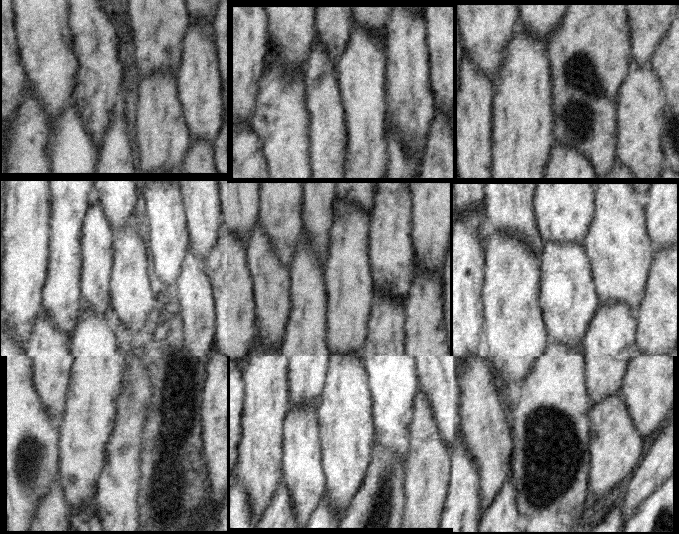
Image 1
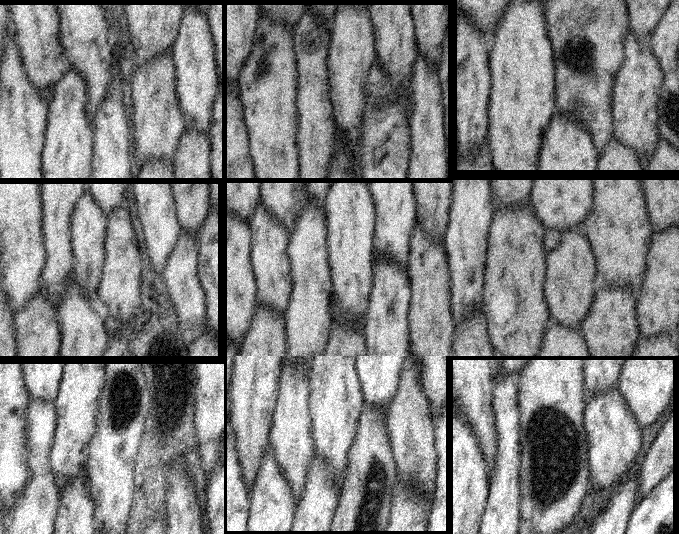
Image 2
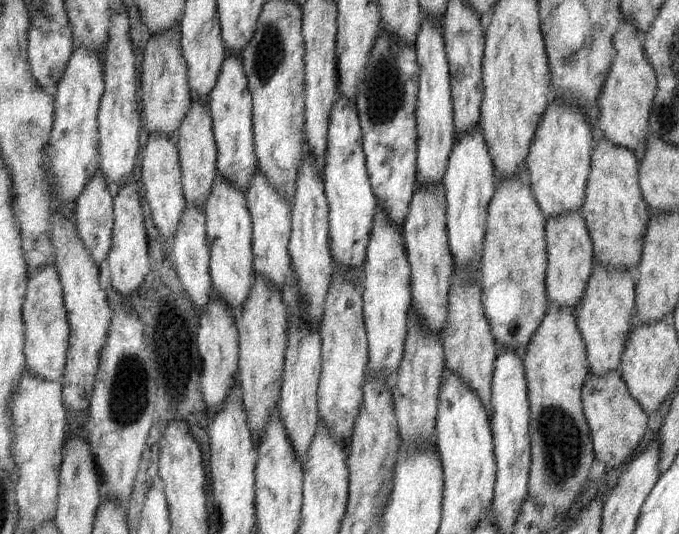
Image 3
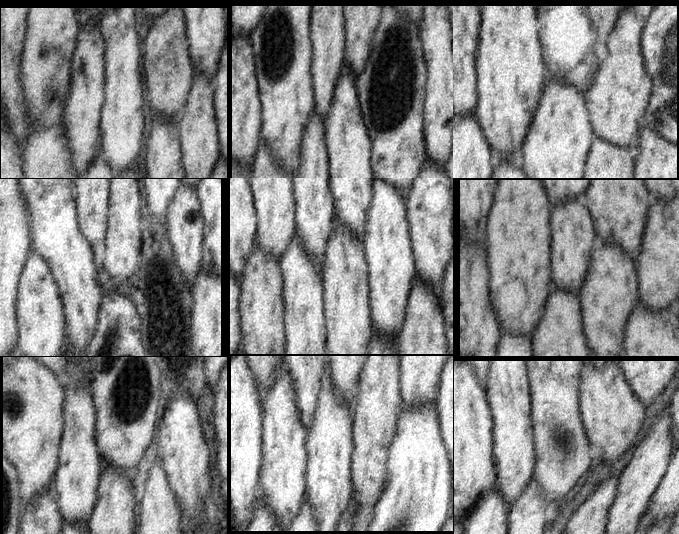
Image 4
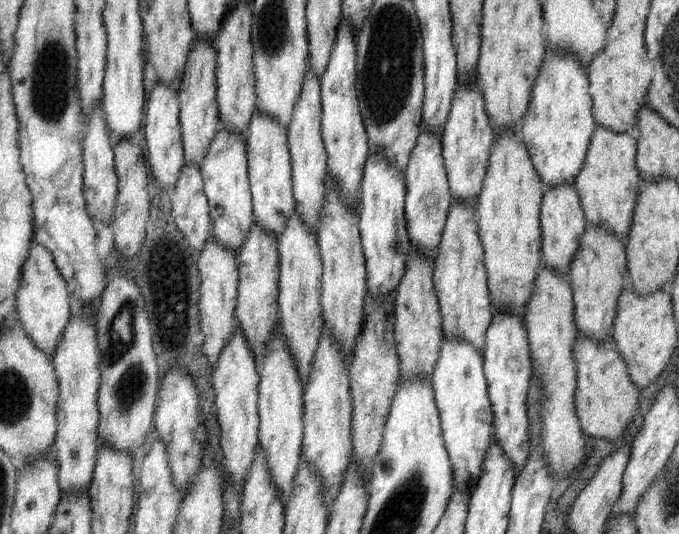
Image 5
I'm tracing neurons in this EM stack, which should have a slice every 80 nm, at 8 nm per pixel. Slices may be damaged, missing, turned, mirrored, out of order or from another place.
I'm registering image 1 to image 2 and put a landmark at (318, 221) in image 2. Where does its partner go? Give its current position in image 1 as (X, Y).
(315, 222)

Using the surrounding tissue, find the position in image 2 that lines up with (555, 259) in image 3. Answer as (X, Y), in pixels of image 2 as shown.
(555, 261)

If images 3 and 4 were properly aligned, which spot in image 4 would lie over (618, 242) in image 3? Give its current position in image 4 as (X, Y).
(625, 243)

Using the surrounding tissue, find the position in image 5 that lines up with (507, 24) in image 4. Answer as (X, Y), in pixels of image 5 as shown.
(510, 19)

